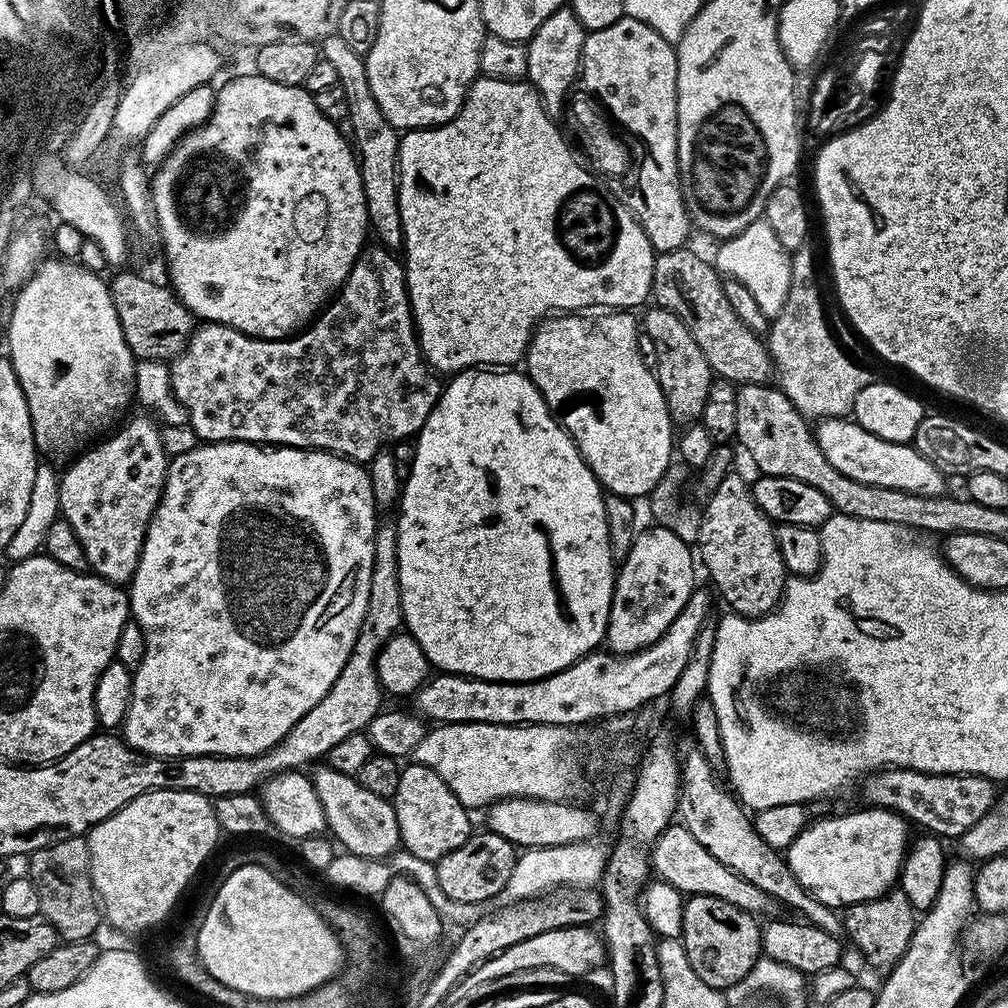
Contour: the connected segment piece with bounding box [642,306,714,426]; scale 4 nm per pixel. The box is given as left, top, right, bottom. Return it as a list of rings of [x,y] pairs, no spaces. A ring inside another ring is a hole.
[[[652,306],[644,320],[642,316],[642,332],[647,343],[649,340],[657,352],[656,364],[654,360],[656,381],[666,398],[666,406],[673,421],[680,426],[697,423],[706,406],[706,394],[710,394],[714,373],[710,362],[706,362],[706,354],[702,354],[698,342],[694,342],[694,334],[686,330],[682,318],[659,306]]]

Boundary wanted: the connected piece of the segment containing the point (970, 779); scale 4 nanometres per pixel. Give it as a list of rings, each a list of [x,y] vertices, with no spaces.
[[[886,768],[871,773],[864,783],[864,796],[868,799],[865,801],[869,805],[893,809],[913,825],[921,824],[925,833],[941,838],[958,838],[970,830],[970,826],[977,824],[998,800],[997,785],[985,776],[935,776],[933,772],[919,772],[913,768]]]

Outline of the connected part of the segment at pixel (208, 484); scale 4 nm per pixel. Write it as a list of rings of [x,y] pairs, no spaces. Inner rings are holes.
[[[223,440],[217,444],[211,442],[200,442],[186,453],[173,455],[168,462],[168,473],[164,478],[164,489],[160,495],[160,501],[156,506],[156,513],[152,516],[152,521],[148,523],[148,532],[144,535],[144,545],[140,551],[140,561],[136,567],[136,573],[130,581],[130,616],[141,631],[144,632],[146,640],[146,652],[144,661],[140,667],[135,669],[132,677],[132,697],[128,707],[128,716],[122,725],[122,739],[130,748],[135,748],[137,752],[144,752],[148,756],[162,756],[165,758],[175,758],[177,756],[260,756],[266,750],[270,750],[283,740],[289,730],[334,686],[334,678],[342,674],[342,666],[346,666],[346,658],[350,658],[350,650],[354,650],[354,642],[358,638],[358,630],[362,626],[362,618],[365,617],[366,602],[370,594],[370,574],[373,570],[373,546],[376,539],[376,529],[378,527],[378,509],[374,490],[370,486],[368,469],[363,463],[355,460],[348,460],[344,456],[335,456],[332,452],[317,452],[306,448],[285,448],[283,446],[261,446],[258,444],[247,444],[237,440]]]

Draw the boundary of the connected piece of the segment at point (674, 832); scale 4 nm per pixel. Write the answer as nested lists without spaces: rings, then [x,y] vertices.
[[[676,822],[669,826],[650,848],[651,867],[659,879],[665,880],[670,886],[674,886],[681,894],[691,894],[694,896],[717,896],[734,906],[738,906],[743,912],[761,914],[770,905],[770,898],[758,886],[750,886],[734,870],[722,866],[706,846],[702,846],[686,830],[684,825]]]

